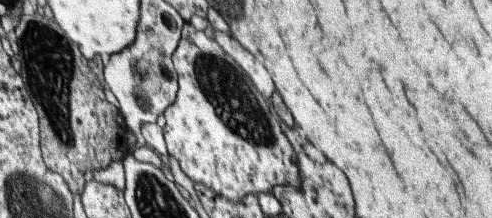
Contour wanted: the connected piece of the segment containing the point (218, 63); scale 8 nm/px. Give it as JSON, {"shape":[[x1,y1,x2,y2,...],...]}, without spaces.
{"shape":[[184,23,180,41,172,53,172,65,178,75,178,91,174,103,162,113,166,119,162,133,168,157,172,155,178,161,182,173,188,175,188,181,206,185,208,189,214,189,214,193,234,201,248,193,270,193,272,185,292,185,294,189,300,187,300,169,294,147,282,133,276,113,272,109,268,111,270,101,262,97,262,93,242,73,242,67,238,67,214,39,208,39,202,31,196,31]]}

